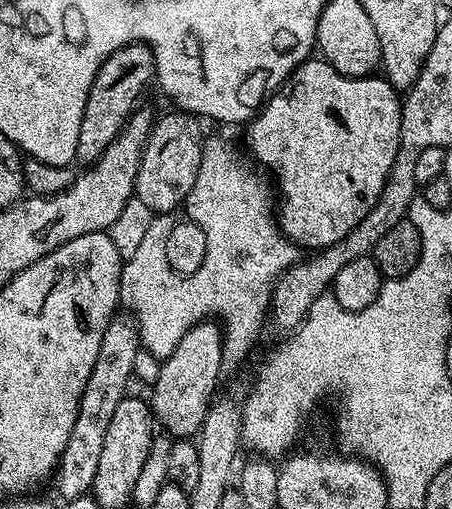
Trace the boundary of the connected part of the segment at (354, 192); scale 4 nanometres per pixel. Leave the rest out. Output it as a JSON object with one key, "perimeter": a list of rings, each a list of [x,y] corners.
{"perimeter":[[[312,56],[289,76],[287,82],[285,82],[276,93],[268,97],[267,102],[259,107],[256,117],[247,123],[248,146],[252,149],[253,154],[251,154],[251,157],[255,159],[265,171],[273,170],[273,172],[276,173],[277,180],[280,181],[280,190],[278,186],[278,225],[280,229],[284,231],[284,235],[286,235],[291,242],[296,243],[297,247],[304,248],[304,246],[309,246],[309,251],[316,252],[321,248],[334,245],[335,242],[346,237],[346,235],[363,220],[366,216],[366,212],[370,212],[374,208],[374,204],[378,200],[378,196],[384,187],[386,176],[390,172],[390,164],[394,164],[394,156],[398,156],[400,107],[402,102],[399,97],[397,99],[396,97],[398,97],[398,91],[384,76],[347,78],[338,73],[337,70],[334,69],[329,62],[324,61],[323,58]]]}

